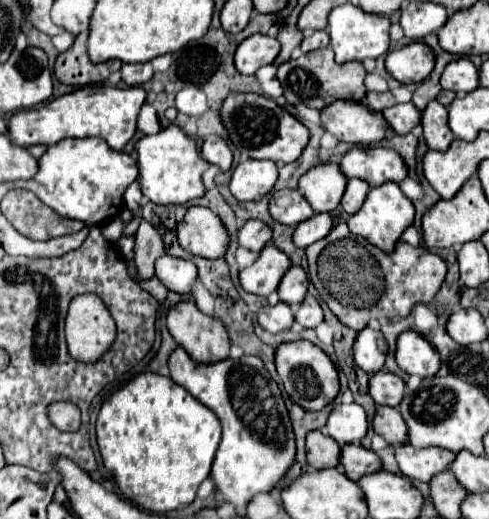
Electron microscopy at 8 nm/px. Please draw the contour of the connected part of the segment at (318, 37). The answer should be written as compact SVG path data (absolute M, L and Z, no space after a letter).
M314 31L314 33L310 33L310 35L304 37L300 49L302 49L304 53L310 53L310 51L314 51L314 49L328 47L328 43L330 43L330 37L328 37L326 31Z

